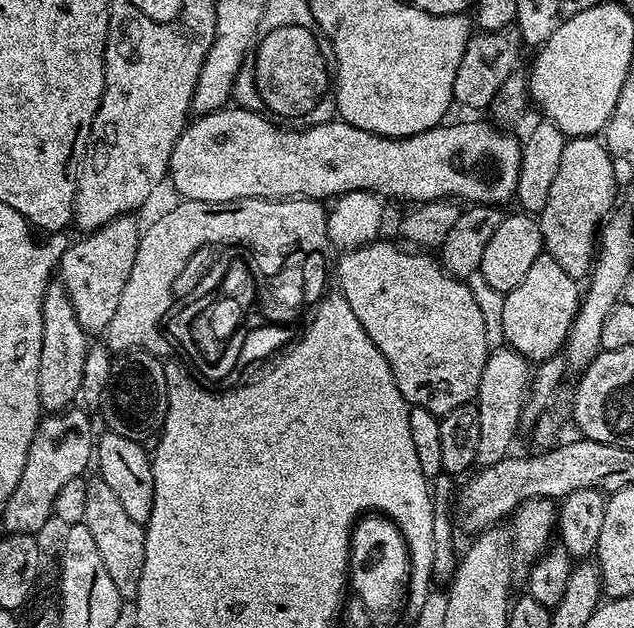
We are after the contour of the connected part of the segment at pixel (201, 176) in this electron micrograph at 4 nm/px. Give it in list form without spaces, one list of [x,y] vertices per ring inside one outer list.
[[[228,106],[226,108],[219,108],[216,112],[205,112],[196,115],[194,119],[188,123],[184,128],[182,134],[177,138],[177,142],[173,146],[173,154],[171,155],[171,167],[169,169],[169,184],[172,184],[180,193],[178,194],[184,200],[196,200],[197,202],[209,202],[210,204],[216,204],[217,202],[229,202],[230,200],[240,200],[241,198],[261,198],[262,200],[290,200],[292,198],[306,198],[308,200],[317,200],[320,202],[330,201],[332,198],[338,198],[351,191],[367,191],[378,194],[380,197],[387,198],[387,196],[396,196],[397,199],[411,200],[410,202],[426,202],[428,200],[441,200],[444,198],[450,198],[456,202],[466,202],[468,205],[472,204],[494,204],[496,206],[506,205],[506,200],[509,201],[514,197],[517,190],[517,178],[519,177],[519,171],[521,170],[521,156],[523,154],[523,146],[520,137],[510,136],[510,131],[504,130],[502,127],[496,126],[494,123],[483,120],[467,120],[464,124],[450,124],[450,122],[444,122],[437,128],[430,128],[425,130],[421,134],[413,134],[406,138],[392,138],[389,136],[374,136],[372,132],[366,132],[360,128],[354,128],[351,124],[346,124],[345,121],[338,118],[332,118],[327,121],[326,124],[315,124],[311,128],[305,128],[302,126],[280,126],[276,121],[266,117],[261,112],[251,112],[248,108],[240,108],[238,106]]]

